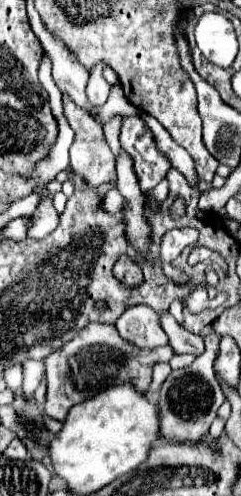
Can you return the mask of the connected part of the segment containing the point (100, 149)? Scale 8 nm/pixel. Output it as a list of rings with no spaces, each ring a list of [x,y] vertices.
[[[67,93],[63,95],[63,113],[65,113],[71,129],[75,131],[75,141],[71,145],[71,169],[75,173],[79,173],[91,187],[99,187],[103,183],[113,181],[117,177],[115,175],[115,157],[113,157],[109,145],[103,139],[102,127],[87,115],[84,110],[79,110],[78,107],[75,107]]]

